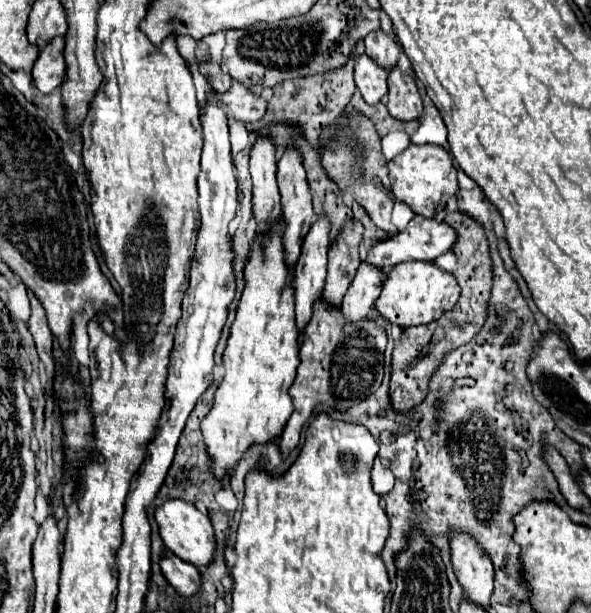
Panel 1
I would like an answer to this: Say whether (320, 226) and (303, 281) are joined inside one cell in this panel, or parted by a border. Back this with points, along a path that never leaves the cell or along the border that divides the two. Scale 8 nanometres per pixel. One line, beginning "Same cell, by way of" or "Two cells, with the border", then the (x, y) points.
Same cell, by way of (312, 254)

